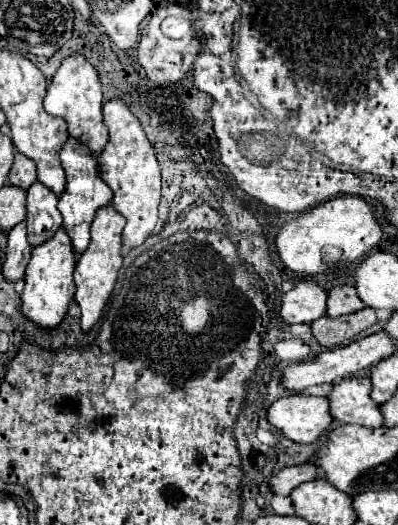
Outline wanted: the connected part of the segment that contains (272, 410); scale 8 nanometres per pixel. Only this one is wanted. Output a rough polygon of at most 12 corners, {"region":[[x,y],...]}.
{"region":[[327,397],[277,399],[267,419],[295,443],[333,423]]}

